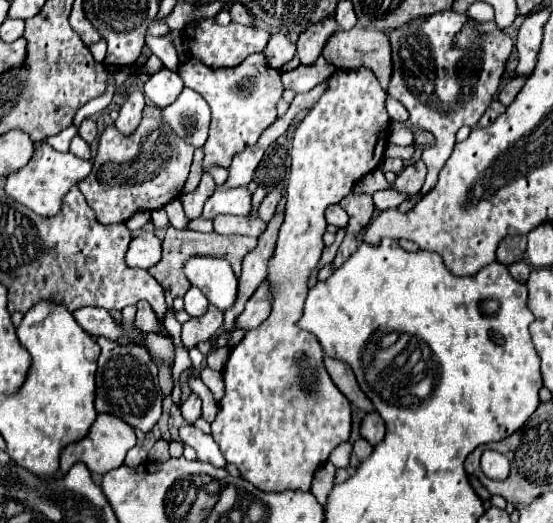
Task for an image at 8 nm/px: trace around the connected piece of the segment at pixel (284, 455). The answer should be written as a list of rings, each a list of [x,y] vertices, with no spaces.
[[[360,68],[360,70],[336,70],[332,76],[330,76],[330,90],[326,90],[322,94],[322,98],[318,100],[318,104],[306,114],[306,118],[300,122],[300,126],[296,128],[294,132],[294,140],[292,140],[292,152],[290,152],[290,158],[292,158],[292,166],[290,166],[290,178],[288,178],[288,192],[286,192],[286,212],[284,212],[284,222],[282,222],[282,228],[280,228],[280,234],[278,234],[278,242],[276,242],[276,250],[274,250],[274,256],[270,258],[268,262],[268,288],[270,288],[270,306],[272,306],[272,312],[270,316],[254,330],[248,330],[244,334],[244,338],[232,348],[230,352],[230,358],[222,370],[222,376],[224,376],[224,398],[220,400],[220,410],[212,422],[212,438],[216,440],[216,444],[220,446],[220,452],[224,454],[224,458],[232,464],[236,464],[236,468],[240,470],[240,476],[248,482],[252,482],[258,490],[262,492],[284,492],[284,490],[310,490],[310,482],[314,478],[314,472],[328,460],[330,452],[340,446],[342,442],[346,442],[350,438],[350,430],[352,430],[352,420],[350,420],[350,402],[348,398],[334,386],[330,374],[326,372],[326,366],[324,366],[324,352],[322,352],[322,346],[318,344],[316,336],[310,334],[310,332],[304,332],[296,326],[296,320],[300,318],[302,314],[302,306],[304,306],[304,300],[306,300],[306,294],[310,290],[308,286],[308,280],[312,276],[312,272],[318,268],[318,262],[320,262],[320,256],[322,256],[322,250],[324,250],[324,232],[326,232],[326,218],[324,218],[324,210],[330,206],[330,204],[338,204],[346,194],[352,192],[352,186],[362,178],[366,176],[368,172],[372,172],[380,158],[382,158],[382,148],[384,148],[384,140],[380,140],[380,152],[376,148],[378,144],[378,134],[380,138],[386,136],[388,132],[388,126],[390,126],[390,118],[384,110],[384,102],[386,102],[386,92],[382,90],[380,82],[376,80],[376,76],[368,70],[368,68]]]

